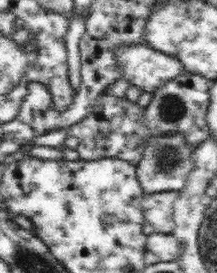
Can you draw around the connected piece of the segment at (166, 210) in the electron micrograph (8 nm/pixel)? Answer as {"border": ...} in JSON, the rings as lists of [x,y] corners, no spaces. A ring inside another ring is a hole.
{"border":[[[179,191],[145,194],[141,201],[145,221],[162,234],[172,234],[175,229],[174,202]]]}

